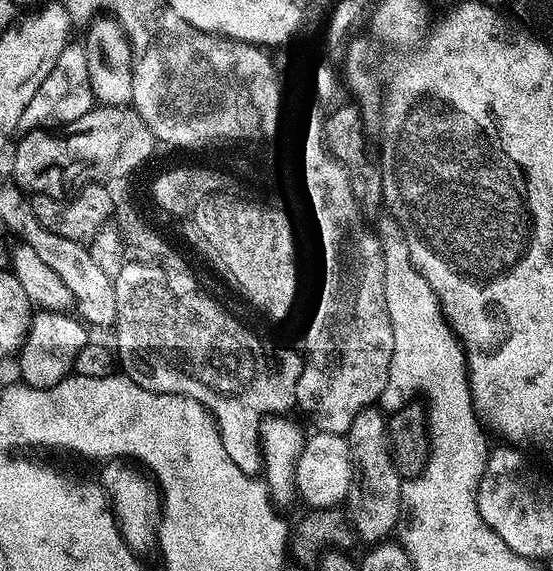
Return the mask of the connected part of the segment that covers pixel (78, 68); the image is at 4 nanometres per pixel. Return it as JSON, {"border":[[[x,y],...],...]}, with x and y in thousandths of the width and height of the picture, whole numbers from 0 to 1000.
{"border":[[[128,74],[108,88],[108,102],[101,102],[101,116],[94,116],[94,130],[72,144],[72,158],[58,165],[58,179],[43,186],[43,200],[36,200],[34,226],[42,233],[60,231],[65,224],[110,221],[137,214],[137,207],[152,207],[174,187],[174,173],[166,144],[159,130],[159,95],[148,74]]]}

